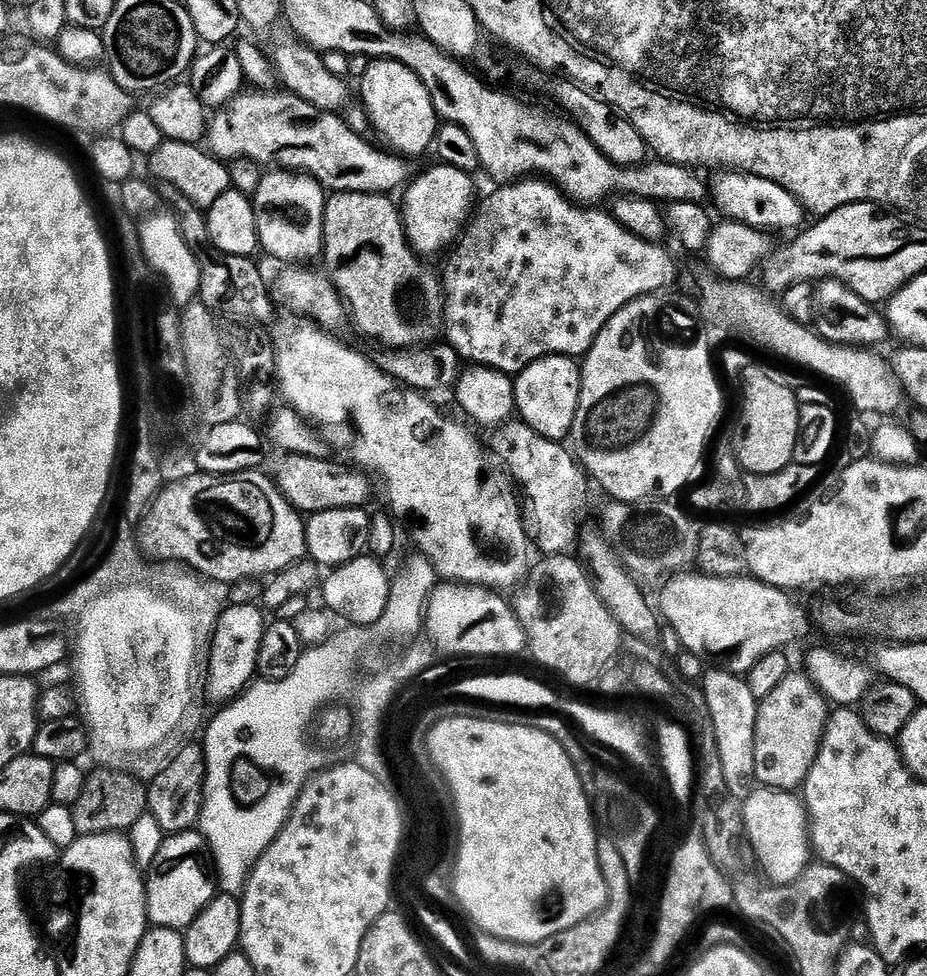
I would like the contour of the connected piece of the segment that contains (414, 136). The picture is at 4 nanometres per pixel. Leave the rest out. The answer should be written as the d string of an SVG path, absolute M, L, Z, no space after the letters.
M373 59L369 64L372 65L360 80L360 96L371 127L392 140L397 153L408 158L422 155L428 147L433 147L438 129L438 117L426 86L402 62Z

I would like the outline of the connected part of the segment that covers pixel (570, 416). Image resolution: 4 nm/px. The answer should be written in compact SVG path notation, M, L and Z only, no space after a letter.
M543 356L541 360L525 366L514 380L516 412L519 419L531 426L539 436L545 436L546 439L557 442L567 441L580 401L580 370L581 365L570 356Z

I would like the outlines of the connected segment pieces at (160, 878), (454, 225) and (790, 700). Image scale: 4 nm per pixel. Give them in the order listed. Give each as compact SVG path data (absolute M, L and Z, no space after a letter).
M189 830L168 834L163 837L160 849L152 860L152 865L146 868L146 887L148 890L148 923L157 928L175 928L186 930L192 924L194 918L208 905L208 901L217 895L218 888L204 873L204 860L206 856L206 843L199 831Z
M443 162L437 165L420 177L416 176L402 192L402 223L406 239L420 256L432 256L443 248L451 249L459 241L474 208L471 175Z
M793 671L782 678L765 700L759 701L756 709L755 783L770 789L799 789L816 761L829 713L829 701L803 671Z

